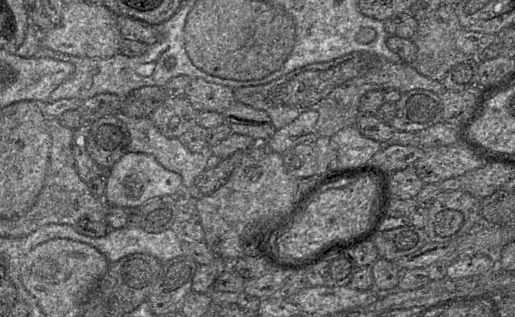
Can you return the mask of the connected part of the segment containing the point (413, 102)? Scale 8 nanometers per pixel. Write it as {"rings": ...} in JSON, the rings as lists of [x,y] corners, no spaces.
{"rings":[[[414,89],[401,93],[400,99],[395,103],[395,116],[390,125],[397,131],[418,133],[442,121],[442,104],[440,96],[432,91]]]}

